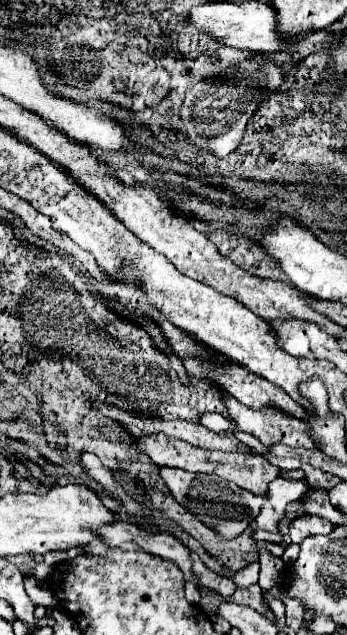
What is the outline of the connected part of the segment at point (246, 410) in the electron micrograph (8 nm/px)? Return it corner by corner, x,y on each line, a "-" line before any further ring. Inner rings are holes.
222,392
222,400
236,426
258,436
264,446
282,442
288,446
316,448
304,422
288,420
278,410
268,410
268,406
264,406
264,410
252,410
250,406
236,402
236,398
230,396
228,392

